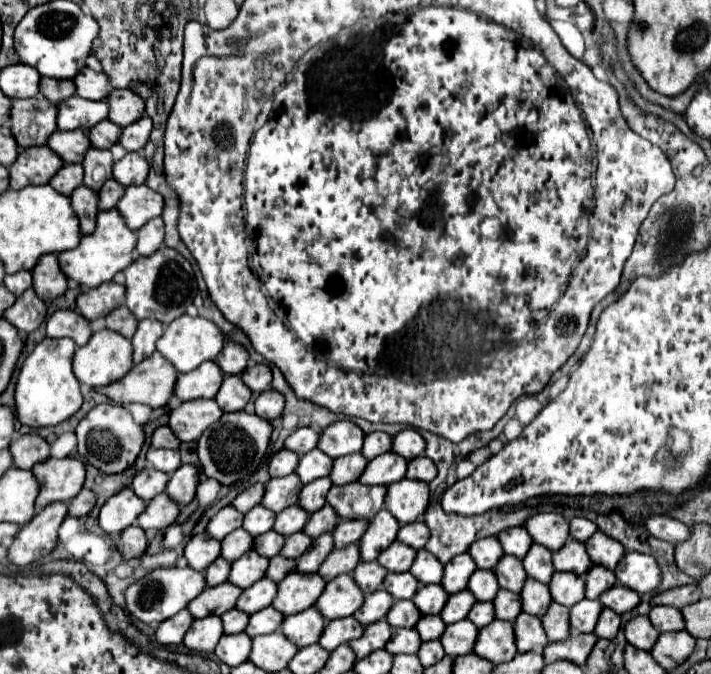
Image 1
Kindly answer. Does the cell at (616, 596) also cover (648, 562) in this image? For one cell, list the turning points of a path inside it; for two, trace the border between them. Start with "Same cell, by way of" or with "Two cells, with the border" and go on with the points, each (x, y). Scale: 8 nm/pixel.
Two cells, with the border (616, 582), (619, 582), (621, 585), (624, 585), (629, 589), (633, 589), (633, 591), (639, 593), (640, 596)

